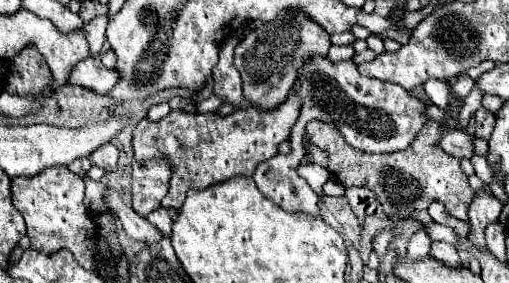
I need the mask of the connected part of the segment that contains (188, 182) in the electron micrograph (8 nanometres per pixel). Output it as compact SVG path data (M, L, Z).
M291 94L289 102L273 110L273 114L261 114L259 110L247 108L221 118L217 114L189 114L183 110L171 110L159 122L143 118L133 130L135 158L139 162L155 158L157 154L171 158L171 188L161 206L179 210L185 202L185 194L193 188L205 190L235 176L253 176L255 168L273 158L277 154L277 146L289 138L291 126L299 114L299 104L301 100Z

